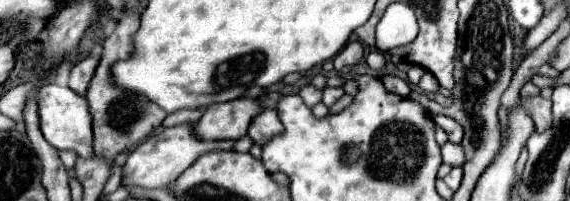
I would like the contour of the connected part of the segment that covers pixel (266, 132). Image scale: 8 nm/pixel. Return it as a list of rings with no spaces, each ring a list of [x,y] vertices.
[[[263,110],[249,126],[249,138],[253,140],[253,144],[263,146],[265,142],[269,142],[273,136],[283,132],[283,124],[277,116],[275,110]]]

